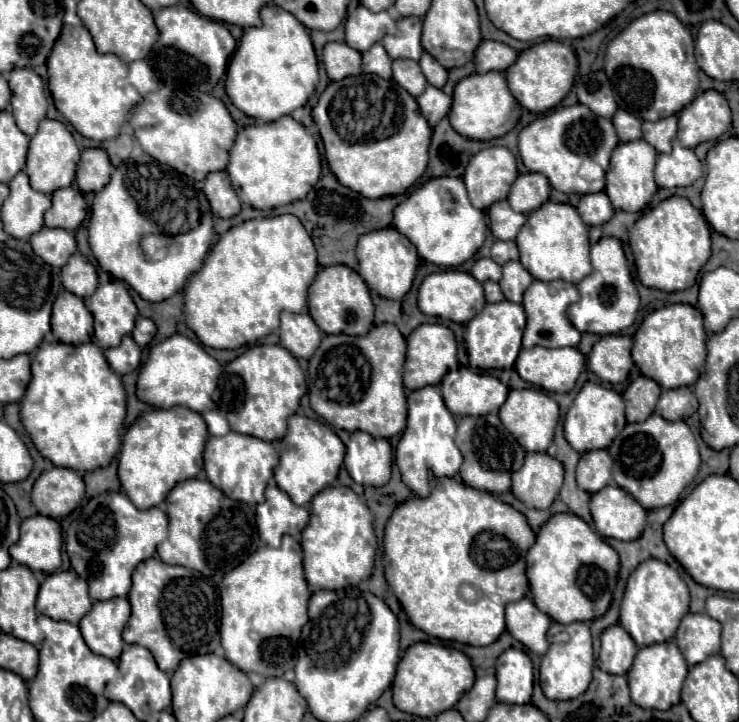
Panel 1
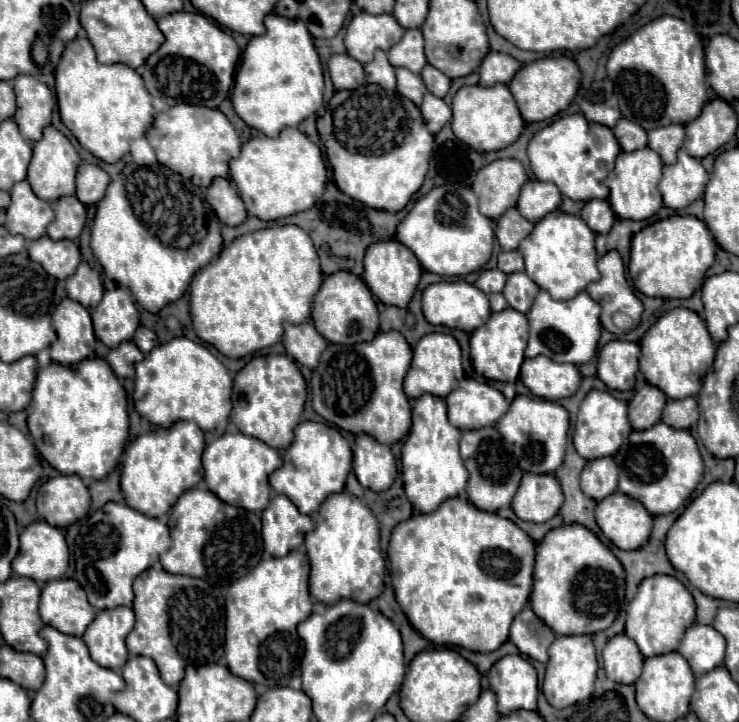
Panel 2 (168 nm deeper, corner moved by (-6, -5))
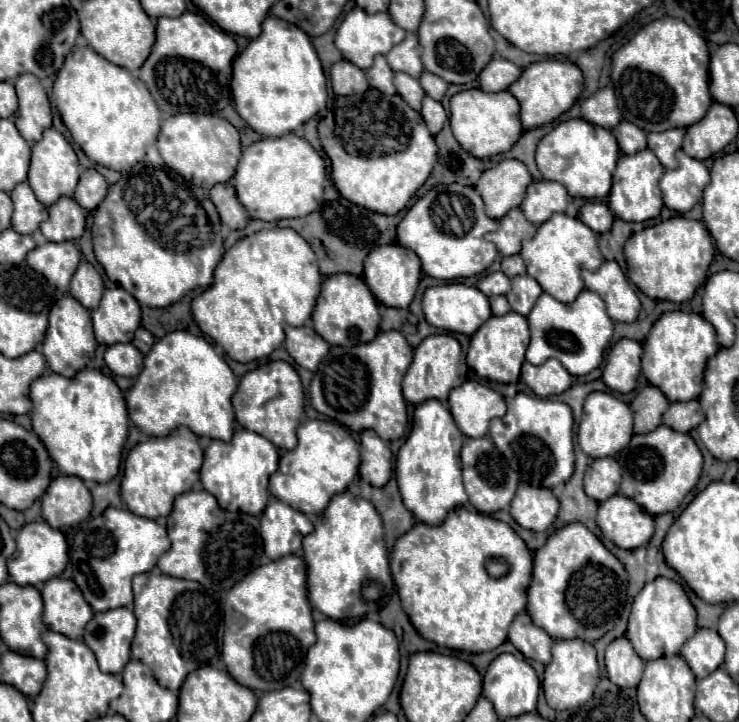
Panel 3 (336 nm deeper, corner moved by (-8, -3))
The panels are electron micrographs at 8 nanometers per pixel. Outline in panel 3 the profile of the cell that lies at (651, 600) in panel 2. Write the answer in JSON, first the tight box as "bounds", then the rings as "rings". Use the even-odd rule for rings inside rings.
{"bounds":[626,577,696,661],"rings":[[[658,577],[652,583],[646,583],[644,589],[634,597],[626,637],[630,639],[634,651],[642,659],[650,661],[660,659],[664,655],[678,655],[682,645],[694,635],[694,631],[696,631],[696,609],[688,601],[680,583],[666,577]]]}

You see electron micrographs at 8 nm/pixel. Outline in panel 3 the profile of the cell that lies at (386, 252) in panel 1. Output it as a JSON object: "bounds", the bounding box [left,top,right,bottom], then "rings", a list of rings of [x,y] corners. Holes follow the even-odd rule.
{"bounds":[362,243,422,309],"rings":[[[392,243],[392,245],[376,247],[368,253],[368,257],[364,261],[364,275],[362,277],[368,283],[374,297],[382,305],[406,309],[410,305],[410,301],[414,299],[414,295],[416,295],[420,273],[422,273],[422,269],[420,269],[418,255],[414,251],[408,251],[406,247],[400,247],[400,245]]]}

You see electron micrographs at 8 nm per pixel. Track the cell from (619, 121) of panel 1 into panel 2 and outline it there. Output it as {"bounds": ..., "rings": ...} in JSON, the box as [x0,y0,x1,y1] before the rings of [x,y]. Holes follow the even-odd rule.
{"bounds":[614,117,646,151],"rings":[[[622,117],[618,121],[618,125],[614,127],[614,135],[618,137],[618,143],[624,151],[634,151],[634,149],[646,147],[646,131],[630,119]]]}

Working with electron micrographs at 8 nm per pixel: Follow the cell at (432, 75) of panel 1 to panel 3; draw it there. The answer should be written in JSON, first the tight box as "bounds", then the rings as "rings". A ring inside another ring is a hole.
{"bounds":[418,71,448,101],"rings":[[[424,71],[418,81],[420,81],[422,89],[426,91],[426,95],[432,97],[432,99],[436,99],[436,101],[440,101],[444,97],[446,89],[448,89],[448,83],[444,83],[444,79],[440,79],[438,75],[432,75],[428,71]]]}

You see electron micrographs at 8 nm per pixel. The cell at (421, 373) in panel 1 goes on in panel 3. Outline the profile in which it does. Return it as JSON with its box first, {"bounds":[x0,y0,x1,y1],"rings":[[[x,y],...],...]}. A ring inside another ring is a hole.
{"bounds":[402,335,460,403],"rings":[[[430,335],[414,349],[414,361],[402,379],[402,393],[408,403],[422,403],[428,399],[446,401],[452,387],[460,385],[456,365],[460,361],[460,343],[452,335]]]}

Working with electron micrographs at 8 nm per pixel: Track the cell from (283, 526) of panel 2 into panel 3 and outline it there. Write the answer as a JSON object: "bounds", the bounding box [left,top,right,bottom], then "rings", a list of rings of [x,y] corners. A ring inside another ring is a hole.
{"bounds":[262,499,313,559],"rings":[[[270,499],[262,513],[262,543],[268,559],[280,559],[284,555],[298,553],[302,539],[313,531],[308,517],[278,499]]]}

